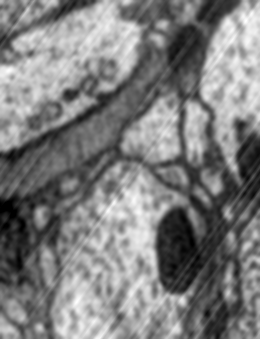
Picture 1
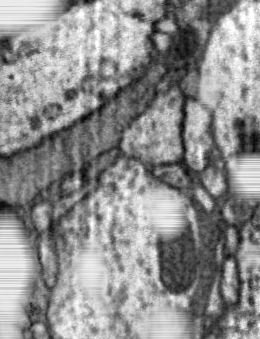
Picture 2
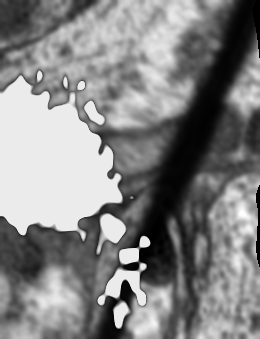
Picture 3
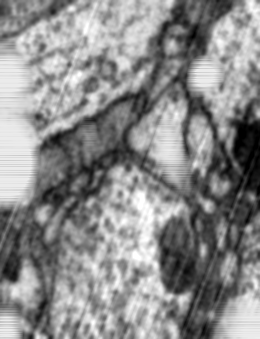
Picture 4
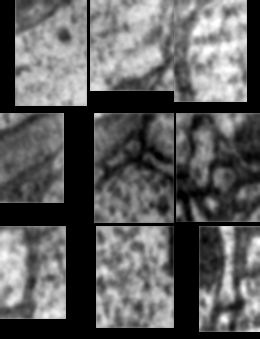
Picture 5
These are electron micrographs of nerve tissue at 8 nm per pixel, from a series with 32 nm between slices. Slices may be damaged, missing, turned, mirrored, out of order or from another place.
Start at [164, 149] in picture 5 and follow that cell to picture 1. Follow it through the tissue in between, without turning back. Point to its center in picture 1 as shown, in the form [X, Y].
[154, 137]

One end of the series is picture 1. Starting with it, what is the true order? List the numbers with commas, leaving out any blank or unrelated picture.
1, 2, 4, 3, 5

